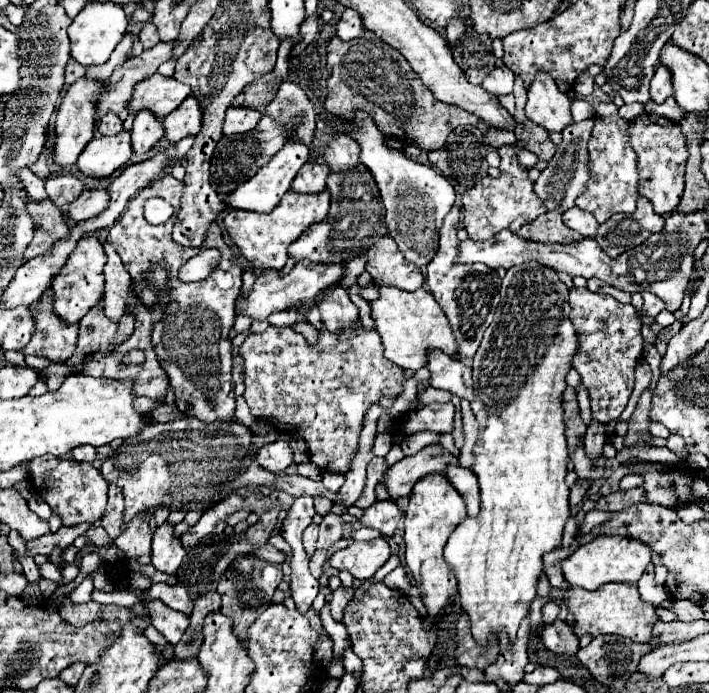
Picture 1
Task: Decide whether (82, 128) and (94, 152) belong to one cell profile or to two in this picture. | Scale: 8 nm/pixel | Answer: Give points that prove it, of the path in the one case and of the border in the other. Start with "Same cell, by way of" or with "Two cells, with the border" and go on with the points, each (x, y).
Two cells, with the border (76, 165), (79, 155), (81, 155), (83, 149), (85, 149), (85, 147), (94, 139), (94, 136), (96, 136), (97, 133)

